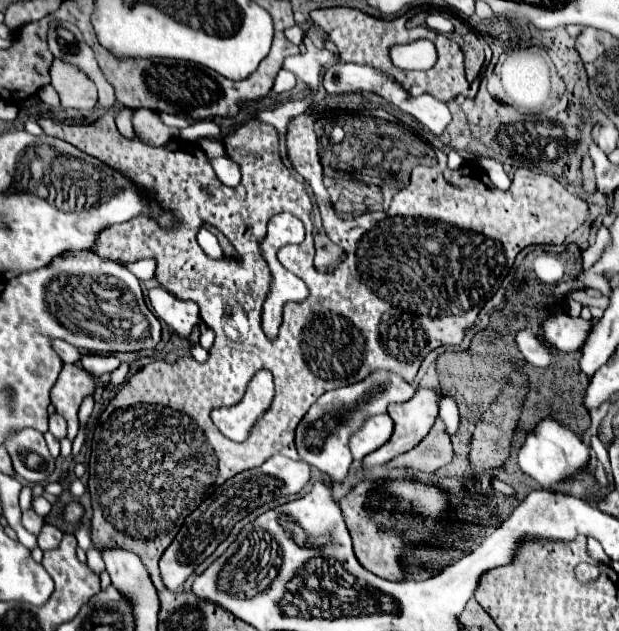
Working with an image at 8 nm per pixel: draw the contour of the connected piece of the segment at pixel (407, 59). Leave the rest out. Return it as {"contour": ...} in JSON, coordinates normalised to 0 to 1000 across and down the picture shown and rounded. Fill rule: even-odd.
{"contour":[[[670,65],[632,78],[632,97],[645,109],[693,109],[706,97],[706,81],[696,65]]]}

